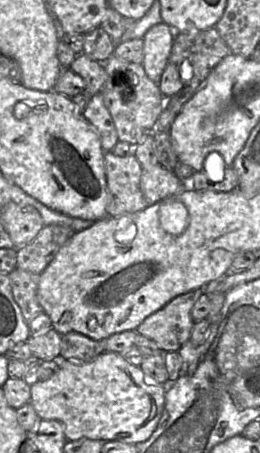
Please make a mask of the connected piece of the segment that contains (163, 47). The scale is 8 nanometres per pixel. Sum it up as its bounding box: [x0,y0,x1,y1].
[143,22,173,83]

